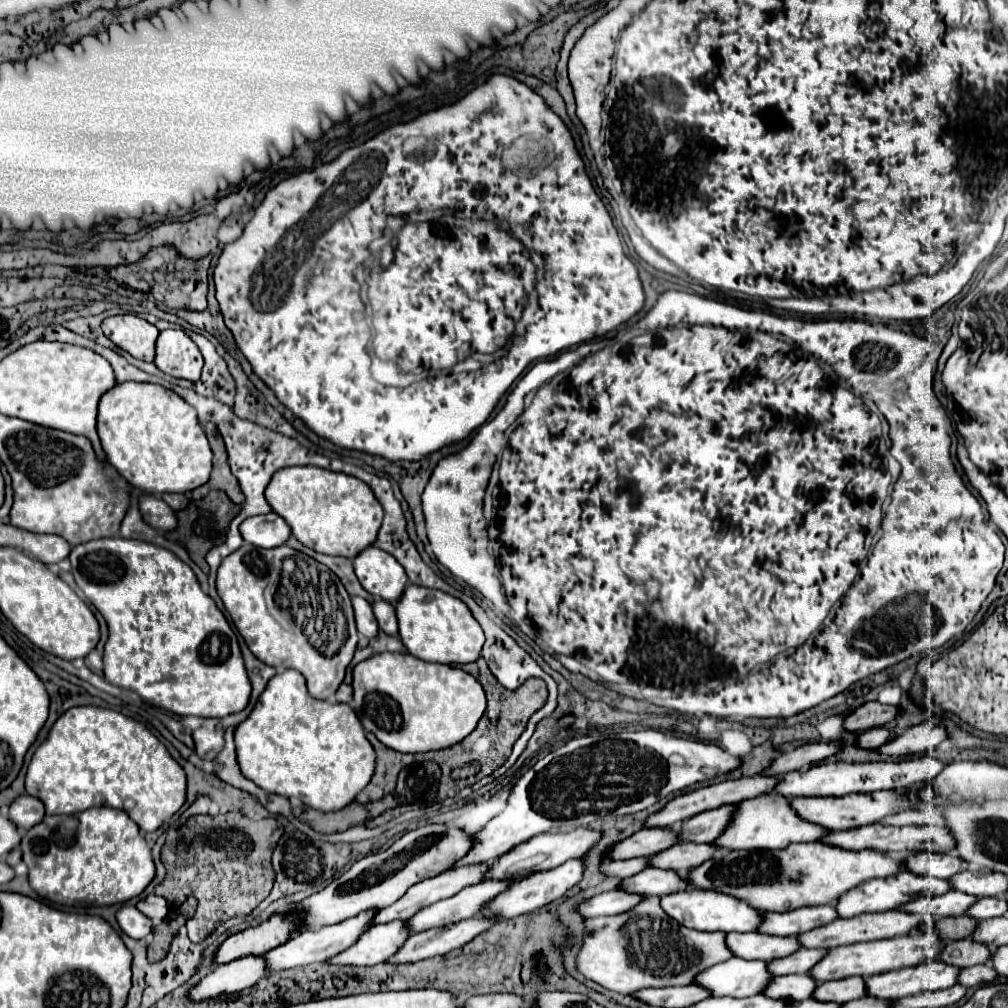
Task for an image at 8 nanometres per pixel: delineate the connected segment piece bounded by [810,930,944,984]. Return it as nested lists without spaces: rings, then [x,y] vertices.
[[[932,930],[912,932],[908,936],[898,936],[898,938],[890,938],[890,940],[860,942],[860,944],[850,944],[850,946],[840,946],[840,948],[830,950],[826,954],[826,958],[820,960],[810,974],[814,974],[814,978],[818,978],[818,984],[822,984],[826,980],[848,978],[848,976],[868,978],[868,976],[874,976],[874,974],[890,972],[890,970],[918,966],[924,960],[938,960],[942,948],[944,948],[942,940]]]

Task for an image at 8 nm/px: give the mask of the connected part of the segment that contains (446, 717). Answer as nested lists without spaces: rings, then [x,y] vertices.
[[[382,652],[356,664],[352,688],[354,688],[352,708],[358,714],[364,730],[372,732],[380,742],[384,742],[396,752],[416,754],[416,752],[442,750],[454,746],[456,742],[462,742],[476,728],[478,720],[486,710],[484,690],[470,674],[454,666],[418,660],[412,654]]]

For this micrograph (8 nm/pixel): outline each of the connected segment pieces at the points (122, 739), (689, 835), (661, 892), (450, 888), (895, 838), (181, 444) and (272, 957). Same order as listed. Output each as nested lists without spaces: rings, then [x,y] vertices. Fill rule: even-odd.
[[[76,706],[56,720],[46,742],[34,752],[26,792],[44,802],[46,814],[110,806],[124,810],[142,832],[154,832],[184,806],[186,774],[144,724],[108,708]]]
[[[726,804],[682,822],[680,826],[682,830],[686,830],[686,842],[714,842],[732,822],[736,808],[736,804]]]
[[[646,868],[640,874],[626,878],[620,888],[622,890],[634,890],[634,894],[666,896],[666,894],[690,888],[690,882],[686,880],[686,876],[680,876],[676,870]]]
[[[478,862],[478,864],[468,864],[468,866],[460,866],[460,868],[452,868],[446,870],[434,878],[428,878],[424,882],[418,882],[416,886],[408,888],[408,892],[396,900],[394,904],[382,908],[378,912],[378,922],[374,924],[382,924],[382,922],[392,922],[392,920],[408,920],[412,918],[418,910],[450,898],[454,894],[458,894],[464,886],[470,884],[478,884],[486,878],[490,870],[490,862]]]
[[[870,824],[862,828],[852,828],[844,832],[828,832],[822,842],[830,846],[840,846],[846,850],[864,850],[872,848],[878,852],[904,852],[904,850],[930,850],[930,852],[950,852],[956,848],[956,838],[952,836],[950,828],[940,826],[882,826],[882,824]]]
[[[124,382],[106,392],[98,406],[98,434],[108,462],[112,462],[120,475],[134,488],[160,496],[164,492],[188,492],[210,480],[212,450],[208,438],[198,422],[194,408],[190,408],[178,394],[158,384]]]
[[[376,908],[374,910],[366,910],[366,912],[360,912],[358,916],[354,918],[348,918],[344,922],[338,922],[338,924],[328,924],[328,926],[322,926],[322,928],[304,928],[302,932],[298,932],[294,938],[290,938],[290,942],[266,952],[266,960],[268,960],[268,968],[272,972],[276,970],[288,970],[288,968],[298,968],[298,966],[306,966],[310,962],[324,962],[340,952],[344,952],[348,946],[352,946],[354,942],[358,942],[358,938],[368,930],[372,928],[372,920],[376,916]]]

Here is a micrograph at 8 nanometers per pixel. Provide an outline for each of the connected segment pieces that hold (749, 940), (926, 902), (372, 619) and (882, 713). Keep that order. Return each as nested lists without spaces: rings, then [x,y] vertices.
[[[730,932],[726,936],[728,948],[746,960],[776,960],[794,954],[802,948],[798,936],[770,936],[762,932]]]
[[[950,890],[942,896],[934,896],[934,898],[918,898],[914,902],[908,902],[906,906],[900,906],[900,910],[906,912],[920,912],[920,914],[934,914],[934,916],[962,916],[968,912],[970,906],[976,904],[976,896],[958,892],[958,890]]]
[[[354,596],[352,598],[352,604],[354,604],[354,612],[356,612],[358,632],[364,634],[366,638],[374,638],[378,634],[378,622],[376,622],[376,616],[372,612],[370,602],[366,602],[360,596]]]
[[[866,702],[864,706],[856,708],[852,714],[846,716],[844,720],[844,728],[850,732],[856,730],[870,730],[876,726],[884,726],[892,720],[896,720],[896,716],[900,714],[898,706],[886,706],[880,702]]]

